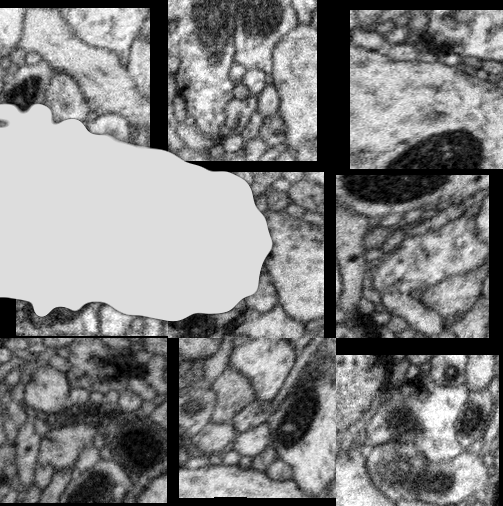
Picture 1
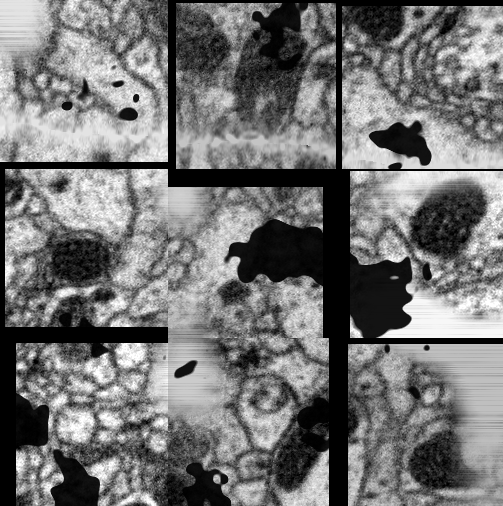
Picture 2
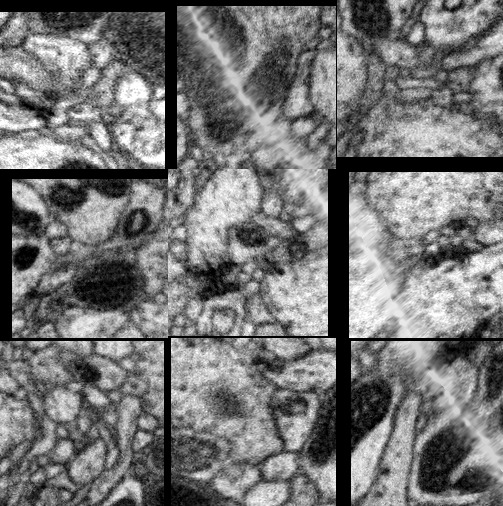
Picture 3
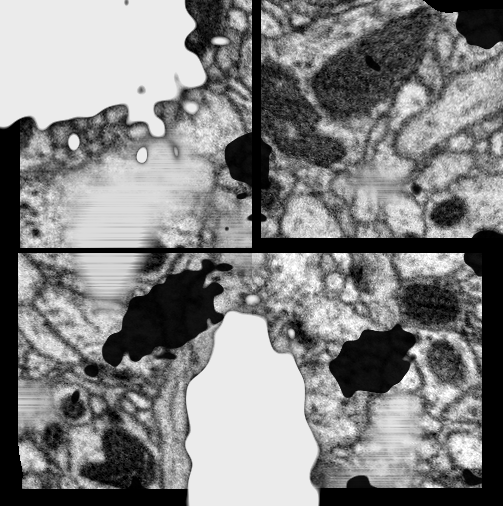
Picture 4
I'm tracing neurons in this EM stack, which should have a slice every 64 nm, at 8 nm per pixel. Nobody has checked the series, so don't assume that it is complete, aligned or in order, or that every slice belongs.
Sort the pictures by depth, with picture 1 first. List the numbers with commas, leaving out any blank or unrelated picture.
1, 2, 4, 3

